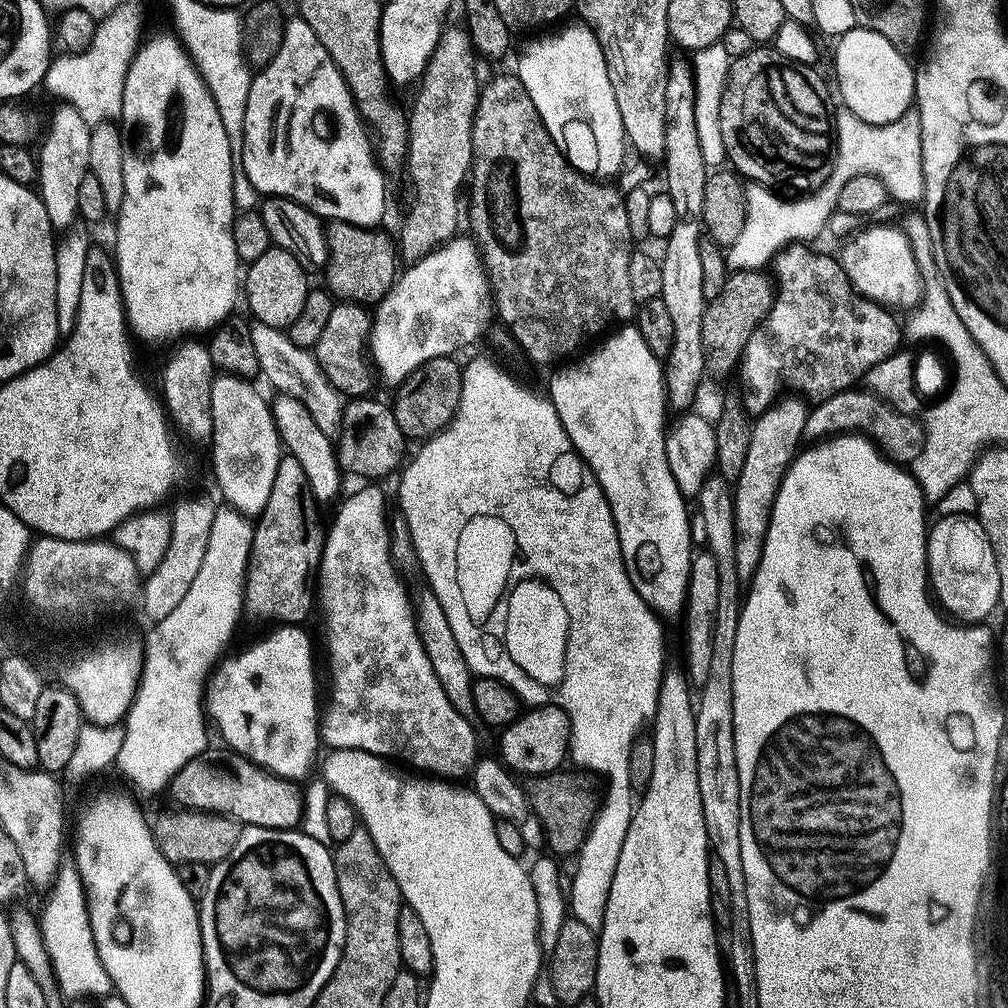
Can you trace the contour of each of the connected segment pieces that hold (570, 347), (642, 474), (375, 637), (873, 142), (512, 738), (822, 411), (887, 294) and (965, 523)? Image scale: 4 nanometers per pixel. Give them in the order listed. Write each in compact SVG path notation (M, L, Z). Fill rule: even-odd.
M515 75L500 76L483 85L480 94L480 104L476 107L476 121L472 127L472 170L470 173L470 188L472 186L472 232L483 257L484 267L494 289L494 306L505 329L511 332L513 341L536 364L556 364L575 357L580 347L595 336L603 337L609 330L617 326L627 325L638 316L638 305L630 286L630 258L634 251L634 237L630 230L630 218L626 218L625 193L611 188L611 183L597 182L587 176L581 176L569 164L564 153L553 142L552 135L546 130L530 94L526 94L526 86Z
M621 327L604 342L585 360L577 359L572 362L577 364L569 363L564 366L569 368L559 369L561 372L552 380L550 399L576 453L598 478L610 502L622 546L622 558L634 590L657 616L667 618L679 612L681 615L688 603L688 587L694 575L693 517L688 516L689 501L682 494L678 482L674 482L666 454L668 437L664 419L670 413L666 399L666 368L661 357L654 355L650 346L646 346L639 327Z
M364 488L356 492L340 508L336 521L332 524L332 530L328 530L324 542L324 554L318 565L319 575L324 575L324 616L328 619L328 652L332 655L332 676L336 682L334 696L336 708L340 712L334 712L331 716L325 715L322 720L322 740L329 744L332 750L358 750L369 752L375 756L382 756L389 761L405 760L413 764L416 769L424 774L431 774L436 778L456 778L452 776L466 777L473 771L478 763L476 756L476 732L472 729L473 721L459 712L446 698L446 690L442 690L442 682L438 682L438 674L434 674L434 666L430 666L430 658L424 649L424 643L420 640L420 631L416 628L416 609L410 588L403 584L402 573L392 561L392 534L390 531L390 515L388 516L388 500L380 488Z
M913 108L906 113L898 122L888 124L886 127L876 127L870 123L864 123L848 109L841 109L836 118L837 121L837 151L833 159L832 174L830 178L823 181L813 192L813 196L786 202L782 200L775 191L760 185L749 185L747 187L748 217L743 234L738 242L727 251L726 262L731 273L756 272L767 269L776 257L785 248L795 243L815 243L826 230L833 214L836 214L839 200L844 192L845 186L860 176L877 177L885 184L889 199L902 204L921 205L925 196L925 166L922 158L922 118L919 109Z
M559 706L540 708L537 712L521 715L509 728L503 729L500 736L499 759L505 768L517 777L548 778L559 773L560 768L570 760L572 747L572 722Z
M849 390L819 401L809 411L804 435L809 441L819 442L841 434L859 434L876 443L888 459L901 466L912 466L926 446L924 425L916 416L907 416L879 398L872 390Z
M880 224L877 228L868 228L857 236L852 236L844 244L844 249L838 252L838 261L848 275L856 293L864 296L867 300L873 300L875 304L889 310L896 308L917 309L921 300L924 299L924 279L920 277L918 262L915 261L914 250L903 227L887 228Z
M975 515L940 516L937 521L937 524L935 521L931 525L928 533L928 579L931 591L939 607L949 617L957 616L952 618L968 626L983 625L984 619L1000 608L1002 594L1002 574L998 574L994 546Z

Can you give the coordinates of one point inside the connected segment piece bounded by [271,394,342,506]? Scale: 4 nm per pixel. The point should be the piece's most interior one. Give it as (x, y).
(313, 449)

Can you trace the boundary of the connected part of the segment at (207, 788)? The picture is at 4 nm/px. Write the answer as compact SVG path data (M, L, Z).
M209 750L177 774L170 789L170 797L176 803L173 805L184 810L223 814L249 828L269 828L279 832L299 829L304 820L301 785L265 772L242 756L224 752Z

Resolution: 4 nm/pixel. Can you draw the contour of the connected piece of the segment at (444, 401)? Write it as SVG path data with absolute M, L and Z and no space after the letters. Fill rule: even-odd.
M438 358L432 361L427 370L415 372L408 381L399 385L396 396L396 404L394 403L394 411L398 426L401 427L402 434L407 436L409 441L427 442L433 436L440 435L446 428L452 427L452 422L458 416L460 410L460 403L462 402L462 394L464 393L464 373L461 365L456 365L457 361L452 358Z

